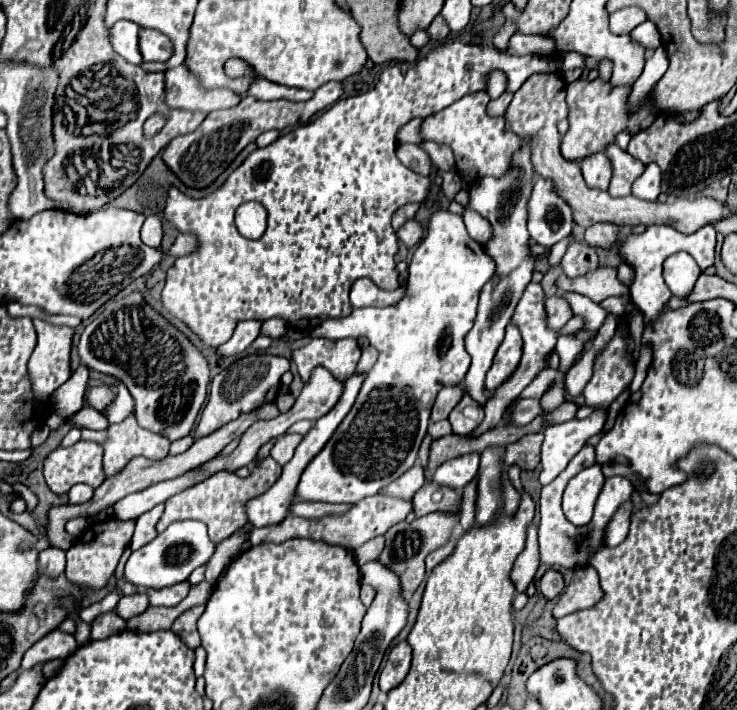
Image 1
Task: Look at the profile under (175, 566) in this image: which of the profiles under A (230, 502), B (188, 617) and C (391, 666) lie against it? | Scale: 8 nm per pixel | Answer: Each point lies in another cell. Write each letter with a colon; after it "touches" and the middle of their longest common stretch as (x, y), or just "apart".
A: touches (192, 519)
B: apart
C: apart

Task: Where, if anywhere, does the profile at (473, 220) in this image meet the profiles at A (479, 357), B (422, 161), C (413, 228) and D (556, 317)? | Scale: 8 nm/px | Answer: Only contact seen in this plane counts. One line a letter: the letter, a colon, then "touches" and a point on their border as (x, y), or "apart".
A: touches (485, 219)
B: apart
C: apart
D: apart

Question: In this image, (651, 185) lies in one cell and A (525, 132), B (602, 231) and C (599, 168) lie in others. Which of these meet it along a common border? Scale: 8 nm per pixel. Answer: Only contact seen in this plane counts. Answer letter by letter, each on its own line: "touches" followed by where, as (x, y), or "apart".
A: touches (642, 199)
B: apart
C: apart

